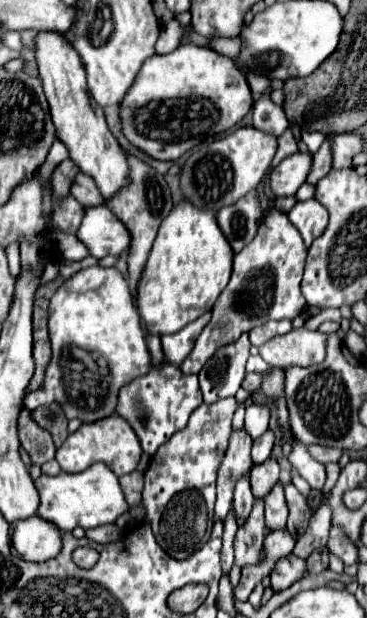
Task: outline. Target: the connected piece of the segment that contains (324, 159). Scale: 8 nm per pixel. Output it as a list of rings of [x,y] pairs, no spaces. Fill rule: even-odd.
[[[326,141],[320,151],[314,155],[314,163],[312,163],[312,171],[308,175],[308,183],[316,185],[326,173],[330,173],[330,141]]]

